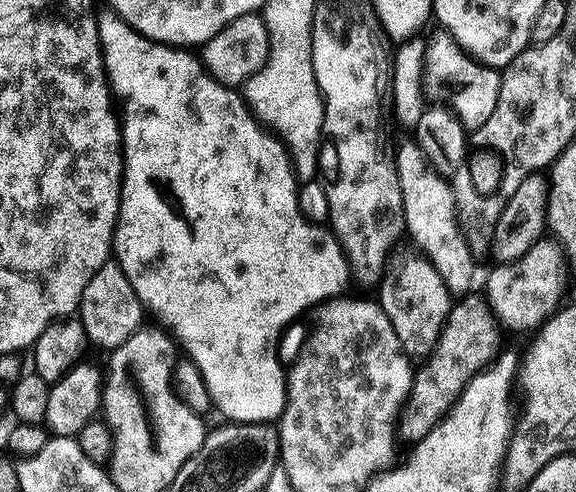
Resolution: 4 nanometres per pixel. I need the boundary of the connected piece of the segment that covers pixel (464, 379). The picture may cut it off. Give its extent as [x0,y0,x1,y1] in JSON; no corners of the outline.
[394,300,497,446]

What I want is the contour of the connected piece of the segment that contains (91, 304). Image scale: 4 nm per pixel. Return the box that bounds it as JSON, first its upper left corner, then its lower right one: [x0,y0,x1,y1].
[78,259,146,350]

